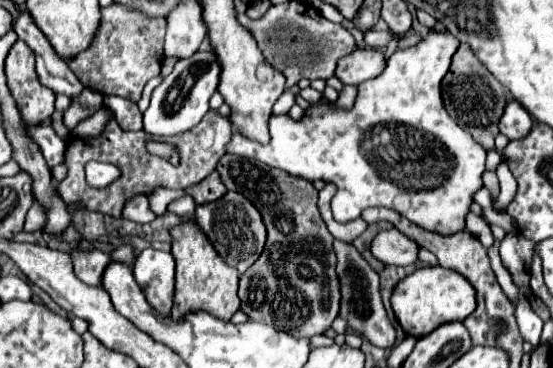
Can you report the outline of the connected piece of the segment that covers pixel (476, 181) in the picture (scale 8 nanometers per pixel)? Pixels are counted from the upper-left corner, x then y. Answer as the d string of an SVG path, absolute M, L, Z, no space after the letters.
M430 31L418 45L404 51L398 49L388 59L382 75L360 85L352 111L332 109L330 101L322 99L306 111L302 121L294 121L288 115L270 115L270 143L262 145L234 133L226 145L226 153L256 159L270 167L280 167L282 171L296 177L306 177L308 181L324 179L334 183L338 191L332 201L332 213L340 223L360 217L360 213L368 207L388 207L434 233L450 235L454 231L462 231L472 195L482 187L486 149L478 145L462 127L458 127L452 117L448 117L442 103L440 81L446 75L458 45L460 41L452 33Z

